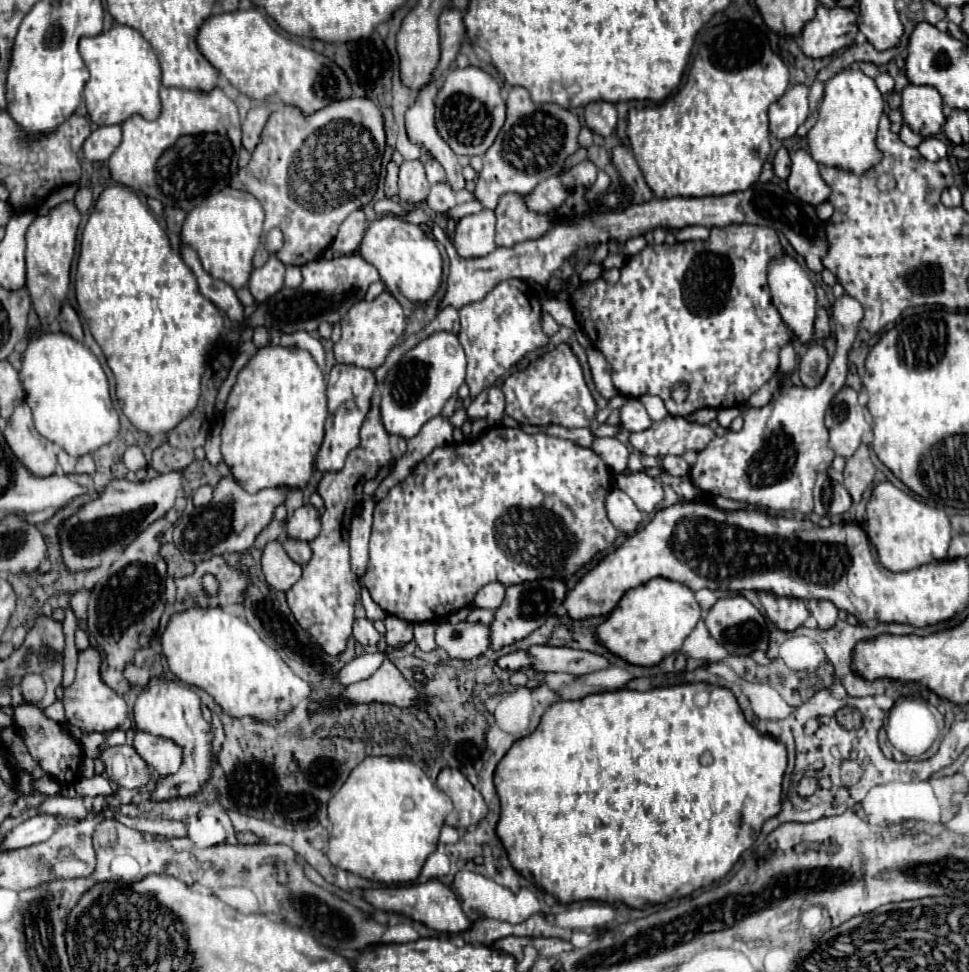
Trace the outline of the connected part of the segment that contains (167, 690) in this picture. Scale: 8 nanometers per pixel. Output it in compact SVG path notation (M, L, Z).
M151 678L149 684L143 688L143 692L135 700L133 718L139 730L163 736L171 742L175 742L183 750L183 762L175 774L161 776L155 784L155 790L151 792L151 800L163 802L173 798L191 798L195 796L209 780L211 780L211 752L213 752L213 732L209 722L201 714L201 700L199 696L187 688L179 686L173 680L167 678Z

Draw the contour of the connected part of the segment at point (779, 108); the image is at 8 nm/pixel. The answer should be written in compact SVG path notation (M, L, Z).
M805 84L791 86L769 108L769 128L779 140L795 136L797 128L809 116L809 88Z

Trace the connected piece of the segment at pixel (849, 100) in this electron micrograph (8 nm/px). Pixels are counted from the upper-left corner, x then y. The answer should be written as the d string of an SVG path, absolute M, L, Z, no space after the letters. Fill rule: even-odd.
M841 70L825 82L825 98L819 108L815 126L807 132L809 154L823 166L839 166L849 172L861 174L873 168L881 160L877 148L877 124L883 114L885 102L875 86L875 80L861 70Z

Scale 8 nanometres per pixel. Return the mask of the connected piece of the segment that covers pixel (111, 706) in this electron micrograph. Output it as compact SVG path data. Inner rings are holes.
M97 648L81 650L79 652L79 664L77 664L75 682L65 690L65 698L63 698L67 722L71 726L77 726L83 734L89 734L89 732L107 734L107 732L119 728L127 718L125 700L101 680L99 666L101 666L101 652Z

